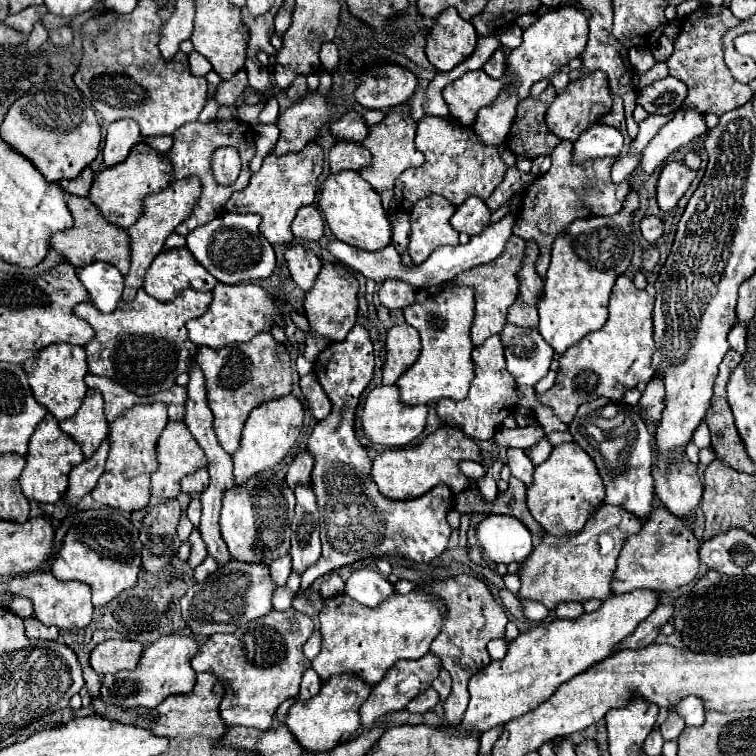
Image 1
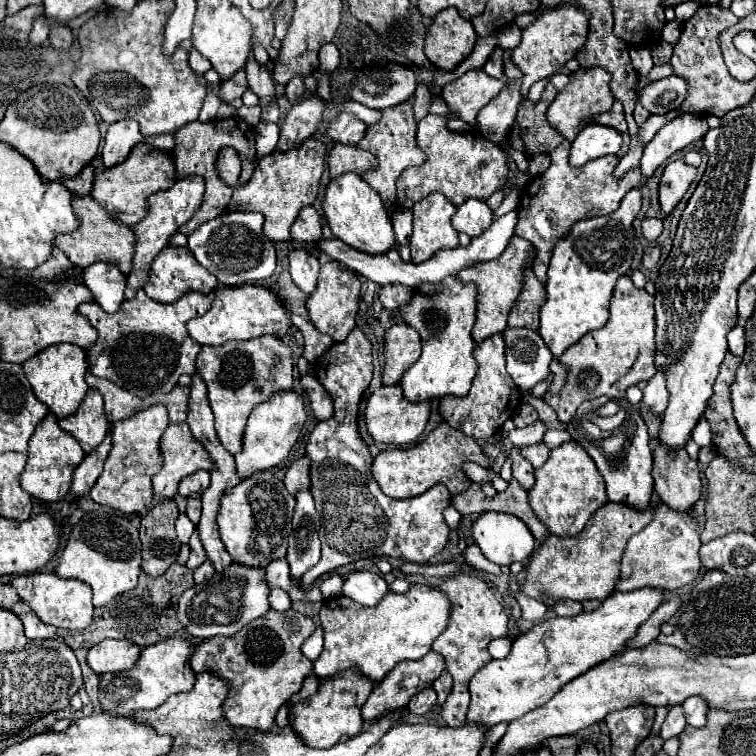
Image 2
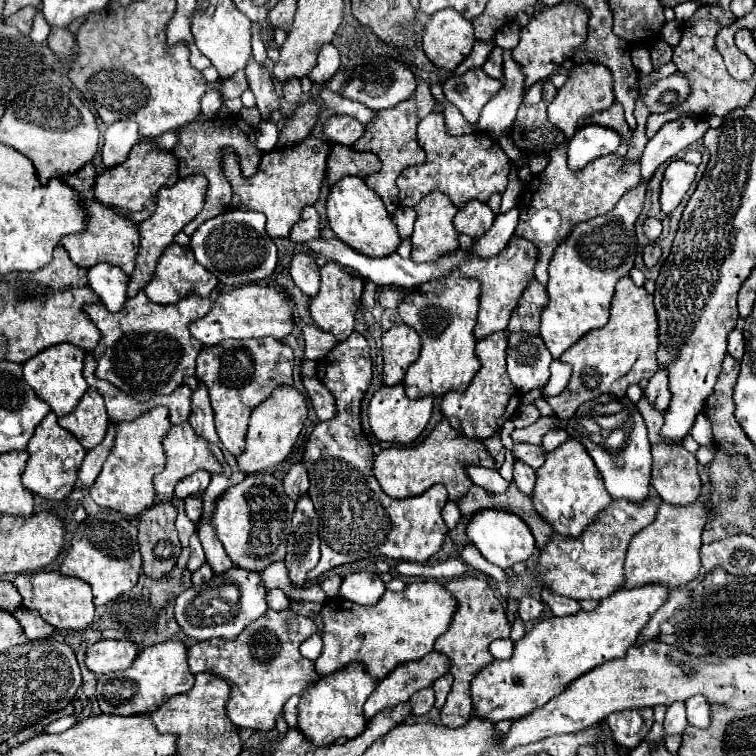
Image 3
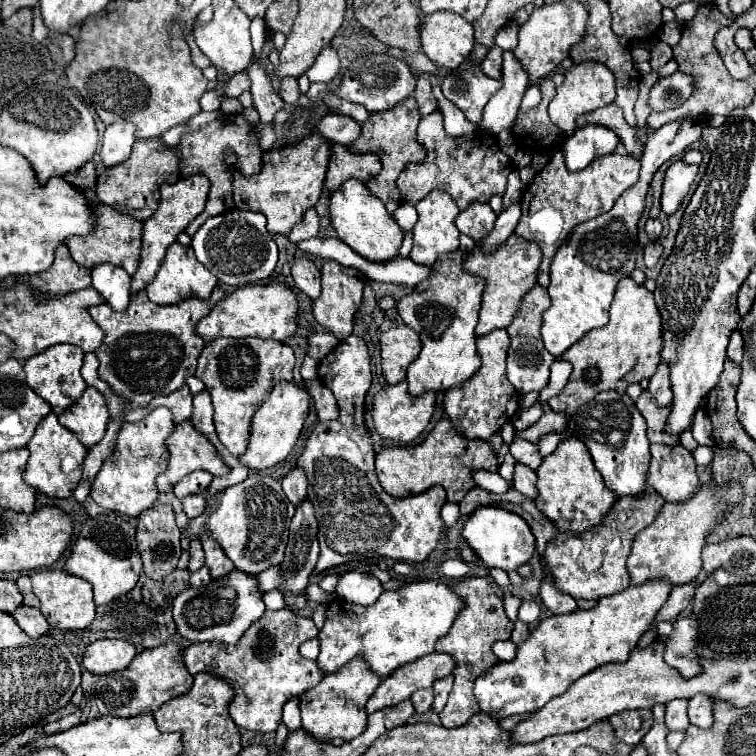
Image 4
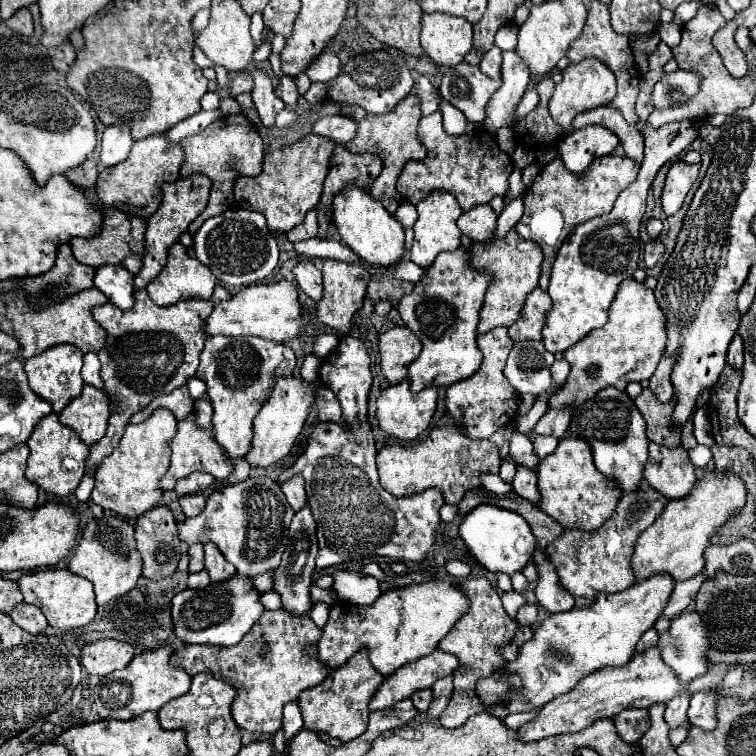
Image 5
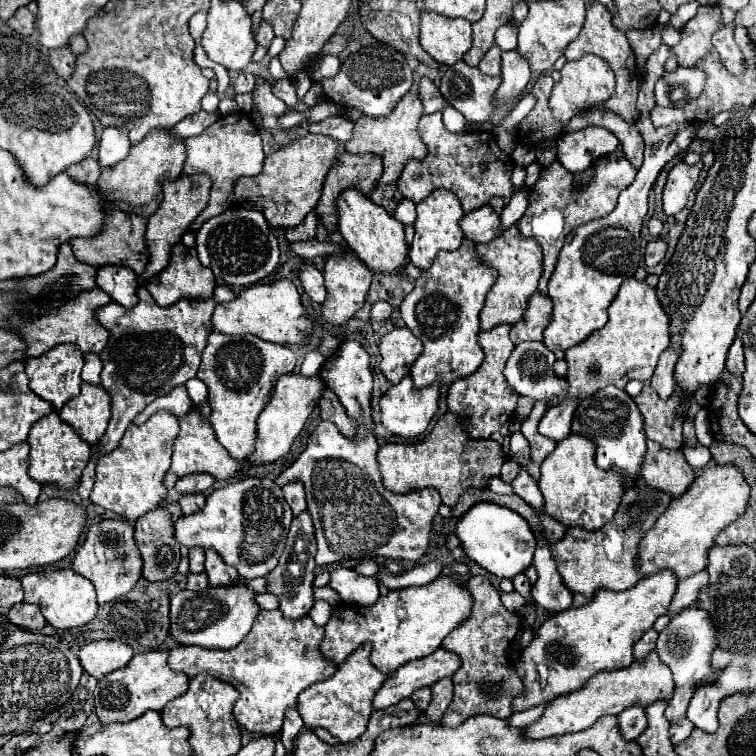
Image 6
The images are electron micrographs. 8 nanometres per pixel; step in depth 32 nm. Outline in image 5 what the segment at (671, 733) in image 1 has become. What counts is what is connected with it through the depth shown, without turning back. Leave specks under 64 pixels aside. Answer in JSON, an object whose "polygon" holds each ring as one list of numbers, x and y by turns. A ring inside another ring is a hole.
{"polygon":[[676,696,666,704,666,716,664,718,668,720,670,728,688,726,688,716,686,716,688,702,690,702,690,696]]}

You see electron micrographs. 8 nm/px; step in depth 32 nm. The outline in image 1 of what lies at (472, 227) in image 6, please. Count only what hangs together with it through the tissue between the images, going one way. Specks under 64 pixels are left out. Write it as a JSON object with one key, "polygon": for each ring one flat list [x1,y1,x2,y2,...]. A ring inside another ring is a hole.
{"polygon":[[468,198,464,204,460,204,450,218,450,224,458,232,466,232,470,236,480,234,490,222,490,210,480,198]]}

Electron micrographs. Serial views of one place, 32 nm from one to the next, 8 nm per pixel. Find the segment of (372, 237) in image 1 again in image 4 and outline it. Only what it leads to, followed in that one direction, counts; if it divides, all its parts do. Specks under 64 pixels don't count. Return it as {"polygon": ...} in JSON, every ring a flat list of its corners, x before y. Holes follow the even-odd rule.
{"polygon":[[348,178,346,182,342,182,330,194,328,210,330,210,330,224,336,230,338,238,346,242,354,252,364,254,368,260,388,260,390,256,398,254,398,248,404,238,400,226,386,212,382,200,374,196,360,180]]}

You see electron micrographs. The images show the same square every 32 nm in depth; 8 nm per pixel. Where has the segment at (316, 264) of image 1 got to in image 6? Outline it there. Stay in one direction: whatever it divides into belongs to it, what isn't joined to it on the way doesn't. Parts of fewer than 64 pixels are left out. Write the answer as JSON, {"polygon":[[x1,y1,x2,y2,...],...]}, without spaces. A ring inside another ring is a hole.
{"polygon":[[302,264,300,270,298,270,298,278,300,278,300,284,304,288,304,292,316,300,316,302,322,302,324,296,326,296,326,288,324,288,324,278,322,278,322,272,316,270,314,264]]}

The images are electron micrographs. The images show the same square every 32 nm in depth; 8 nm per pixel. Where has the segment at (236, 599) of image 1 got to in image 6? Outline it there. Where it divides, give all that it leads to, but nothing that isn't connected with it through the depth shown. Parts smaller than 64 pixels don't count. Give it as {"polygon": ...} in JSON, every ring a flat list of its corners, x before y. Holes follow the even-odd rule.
{"polygon":[[244,580,222,588,208,586,204,592,182,590,170,600,170,634,184,646,234,648,248,634,262,610,254,598,256,592,246,592]]}

